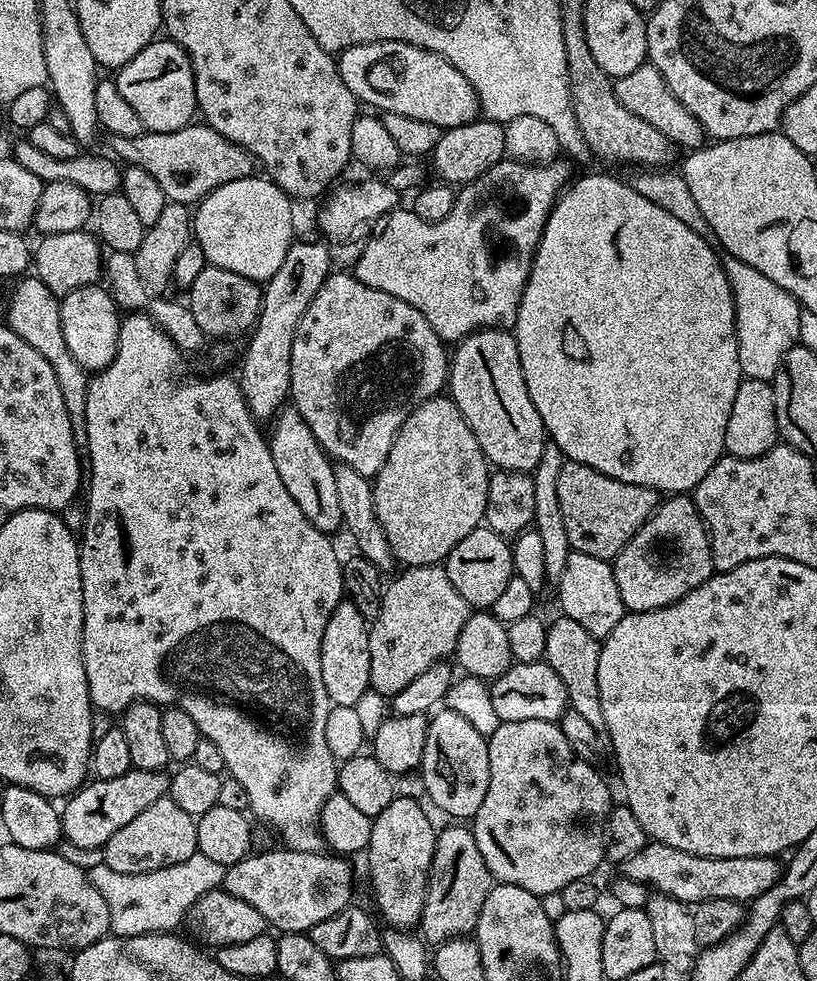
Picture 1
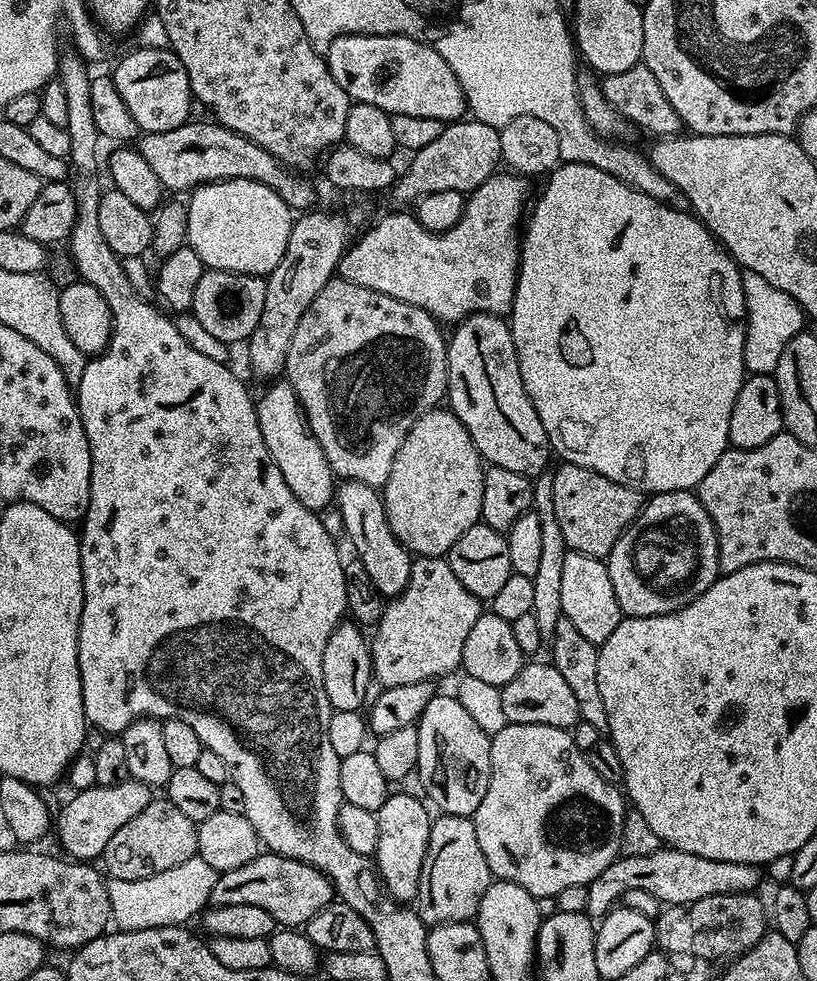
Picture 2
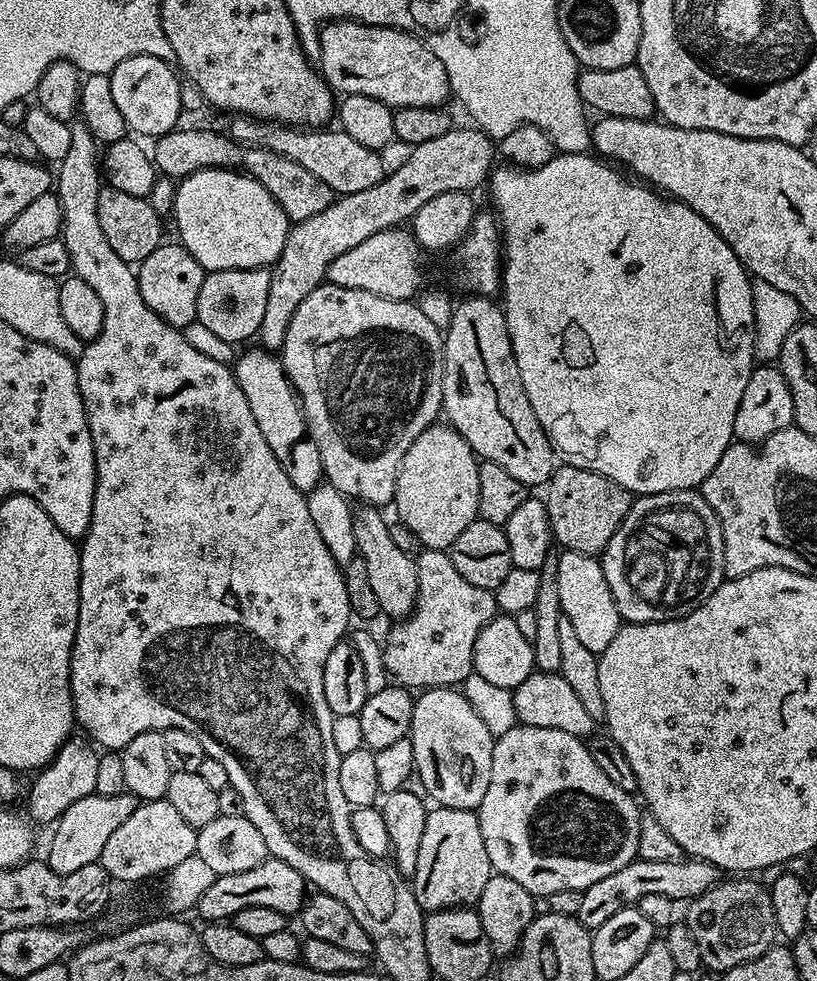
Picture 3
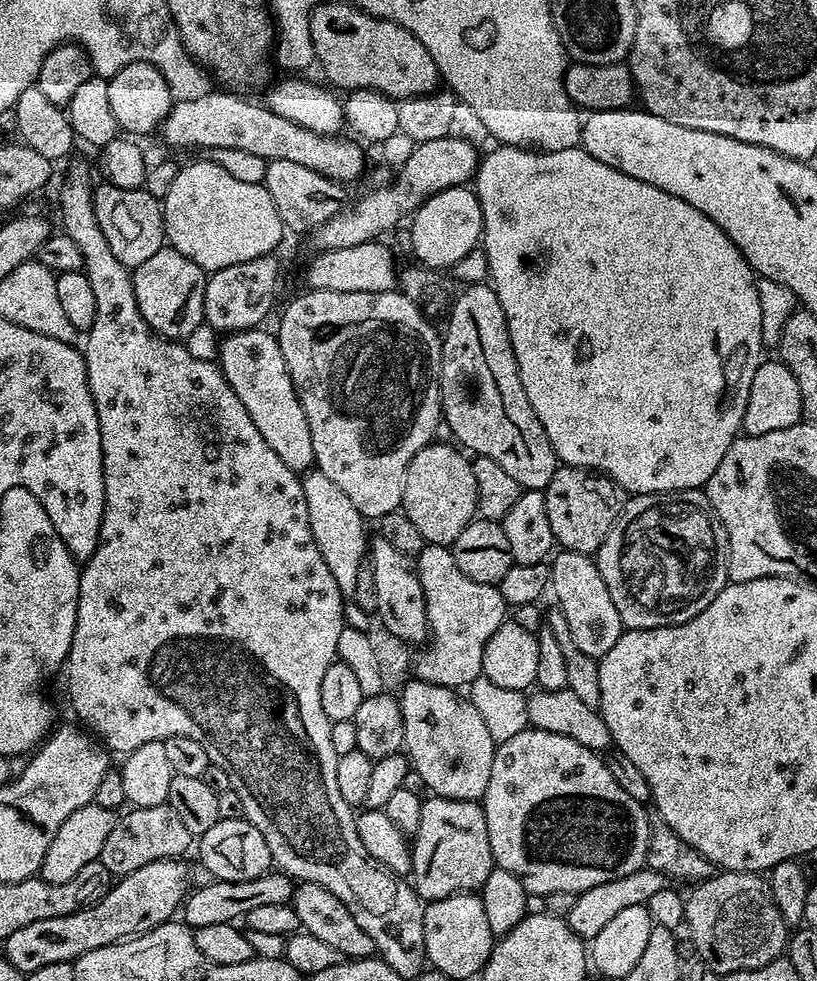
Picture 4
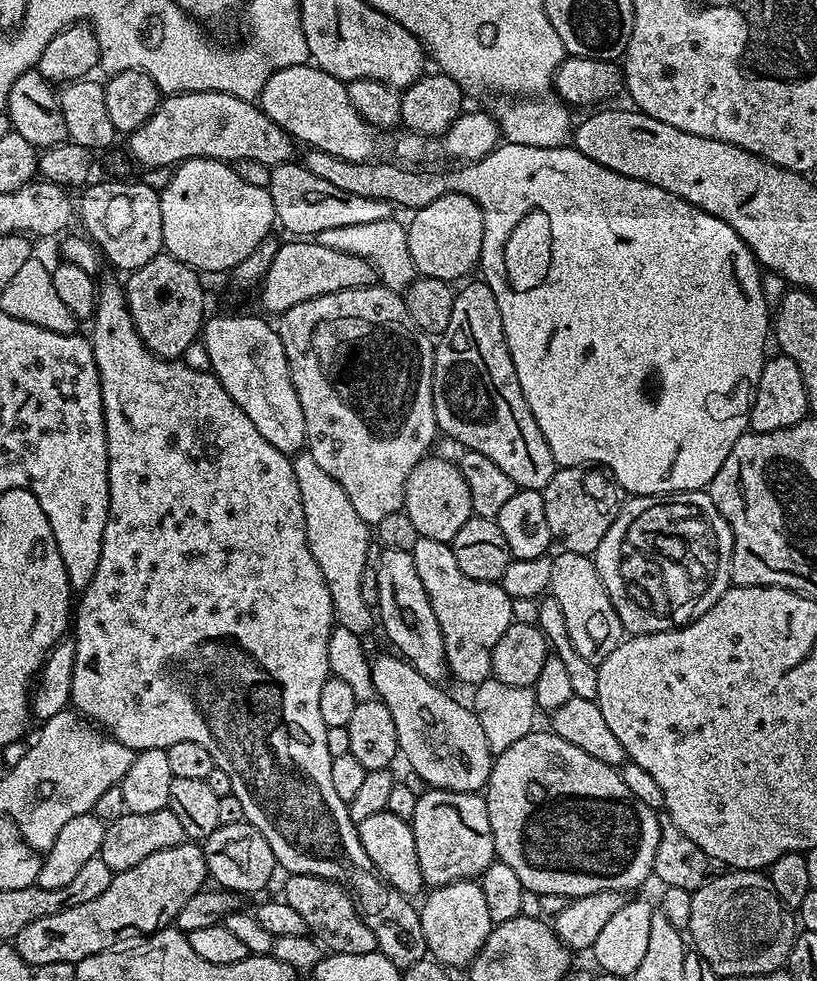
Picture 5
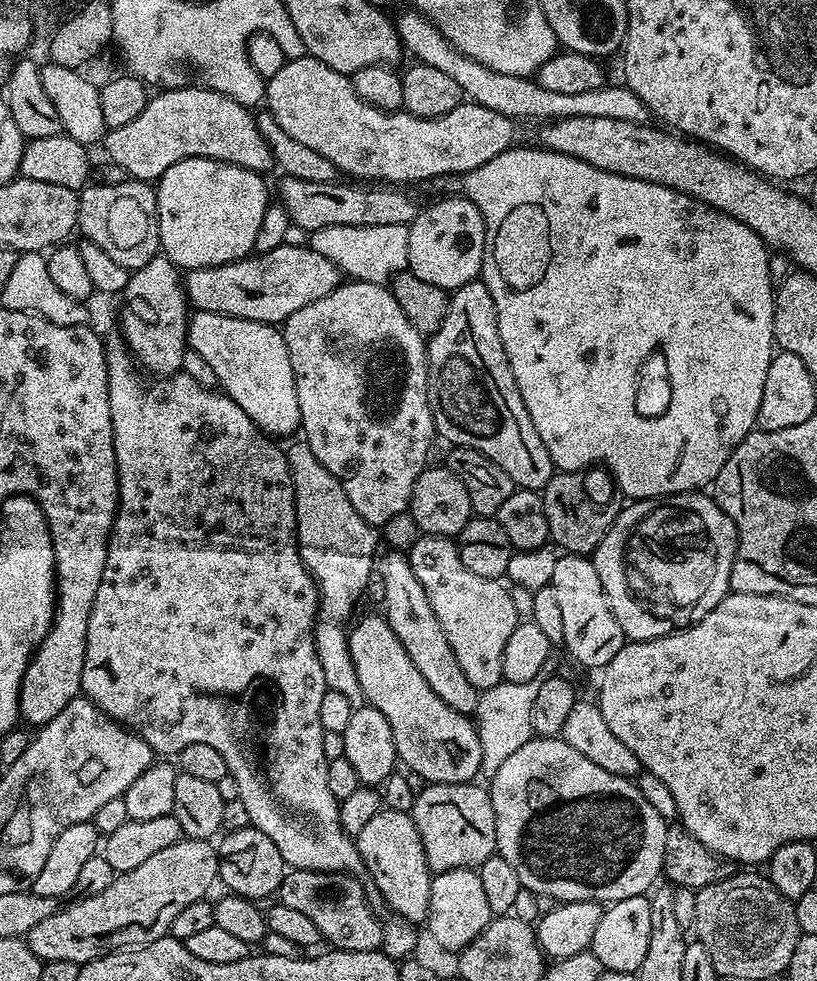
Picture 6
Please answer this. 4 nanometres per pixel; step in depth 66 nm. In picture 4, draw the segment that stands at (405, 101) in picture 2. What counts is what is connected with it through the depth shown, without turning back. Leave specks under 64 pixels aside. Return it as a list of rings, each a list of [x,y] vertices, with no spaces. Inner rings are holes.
[[[350,2],[317,3],[310,18],[310,38],[315,63],[328,75],[327,83],[337,89],[369,88],[397,102],[437,91],[440,72],[426,46],[410,30],[377,16],[367,16]]]

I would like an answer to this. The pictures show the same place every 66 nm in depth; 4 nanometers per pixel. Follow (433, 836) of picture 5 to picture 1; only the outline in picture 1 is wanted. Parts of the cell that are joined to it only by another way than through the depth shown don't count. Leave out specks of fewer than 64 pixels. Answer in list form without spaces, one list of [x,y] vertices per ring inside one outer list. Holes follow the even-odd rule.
[[[441,827],[436,834],[434,858],[428,871],[426,898],[418,925],[419,935],[429,945],[439,946],[444,941],[475,933],[476,923],[482,914],[482,902],[486,902],[486,894],[490,894],[493,883],[486,862],[482,862],[478,842],[474,842],[471,827]]]

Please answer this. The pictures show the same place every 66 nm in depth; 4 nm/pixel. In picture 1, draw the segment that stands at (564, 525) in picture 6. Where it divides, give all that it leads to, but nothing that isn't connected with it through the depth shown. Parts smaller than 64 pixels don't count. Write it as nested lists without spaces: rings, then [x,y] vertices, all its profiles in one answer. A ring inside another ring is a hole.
[[[565,459],[558,474],[558,506],[566,525],[566,538],[570,538],[573,552],[590,554],[590,558],[615,561],[622,546],[652,517],[661,499],[661,493],[653,488],[618,482],[618,478],[610,478],[582,462]]]

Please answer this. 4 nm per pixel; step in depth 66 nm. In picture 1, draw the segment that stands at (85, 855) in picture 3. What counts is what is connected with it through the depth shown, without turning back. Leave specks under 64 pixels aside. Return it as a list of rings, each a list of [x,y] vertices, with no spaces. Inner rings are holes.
[[[133,768],[132,771],[122,774],[118,778],[110,778],[109,780],[93,779],[91,782],[85,783],[83,787],[67,797],[66,803],[68,805],[62,808],[60,822],[63,828],[63,839],[65,841],[69,840],[76,848],[103,849],[107,840],[117,830],[122,830],[122,826],[126,826],[126,822],[130,822],[135,816],[142,814],[142,810],[146,810],[146,806],[150,806],[150,802],[158,802],[158,798],[165,796],[168,790],[169,777],[164,775],[163,771],[151,772],[150,770]]]

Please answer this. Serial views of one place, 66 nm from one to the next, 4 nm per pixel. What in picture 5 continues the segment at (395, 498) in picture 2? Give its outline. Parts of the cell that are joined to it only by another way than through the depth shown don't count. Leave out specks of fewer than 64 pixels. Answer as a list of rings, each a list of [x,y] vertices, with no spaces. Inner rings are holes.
[[[435,454],[420,460],[418,466],[410,470],[410,478],[406,482],[404,491],[403,511],[408,513],[410,522],[414,522],[414,530],[418,530],[420,537],[434,538],[443,544],[451,542],[454,534],[458,534],[458,530],[462,530],[462,526],[466,526],[468,519],[473,516],[470,486],[466,486],[466,478],[462,478],[459,463],[452,461],[451,464],[450,461],[443,460],[442,457],[435,456]]]

